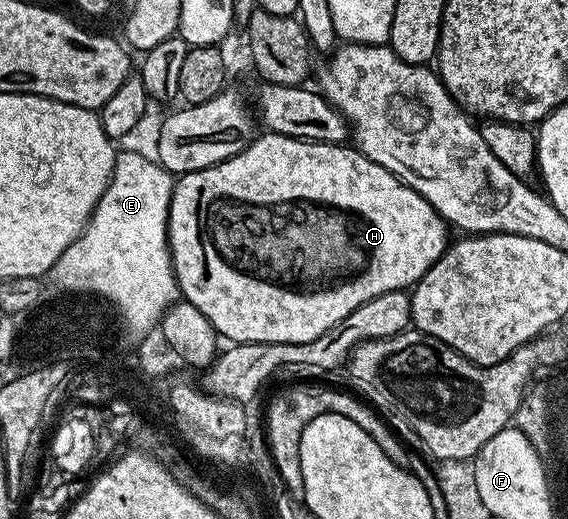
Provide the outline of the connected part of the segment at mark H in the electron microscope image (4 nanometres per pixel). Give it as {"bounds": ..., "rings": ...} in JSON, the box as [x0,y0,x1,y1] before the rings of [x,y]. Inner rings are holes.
{"bounds":[169,131,447,344],"rings":[[[266,131],[265,136],[258,135],[253,143],[248,144],[243,152],[237,156],[224,160],[221,164],[217,164],[213,168],[204,168],[198,172],[184,173],[173,185],[173,197],[169,203],[169,259],[173,265],[173,278],[176,287],[181,287],[184,299],[191,306],[195,306],[204,316],[211,322],[211,326],[217,331],[218,337],[224,338],[226,341],[235,344],[302,344],[303,342],[311,342],[315,338],[319,338],[319,334],[323,334],[327,330],[331,330],[331,326],[335,326],[343,318],[347,318],[347,314],[351,314],[359,306],[363,306],[363,302],[367,302],[371,298],[375,298],[384,292],[399,292],[402,290],[412,289],[418,280],[423,278],[423,274],[427,274],[427,270],[435,263],[437,259],[444,254],[447,247],[447,239],[445,240],[445,231],[447,225],[441,216],[433,209],[432,206],[422,198],[413,188],[409,188],[402,180],[392,176],[383,166],[379,166],[375,162],[371,162],[365,156],[351,153],[345,149],[345,146],[336,144],[323,144],[315,140],[297,140],[293,136],[284,136],[278,132]]]}

